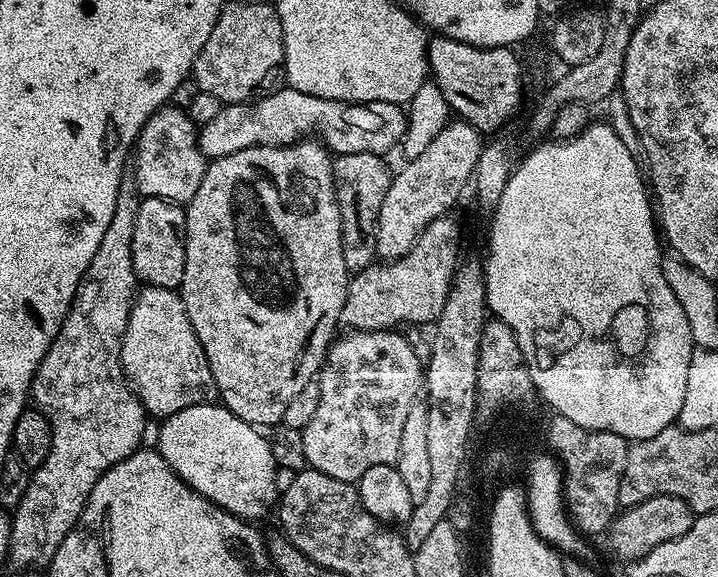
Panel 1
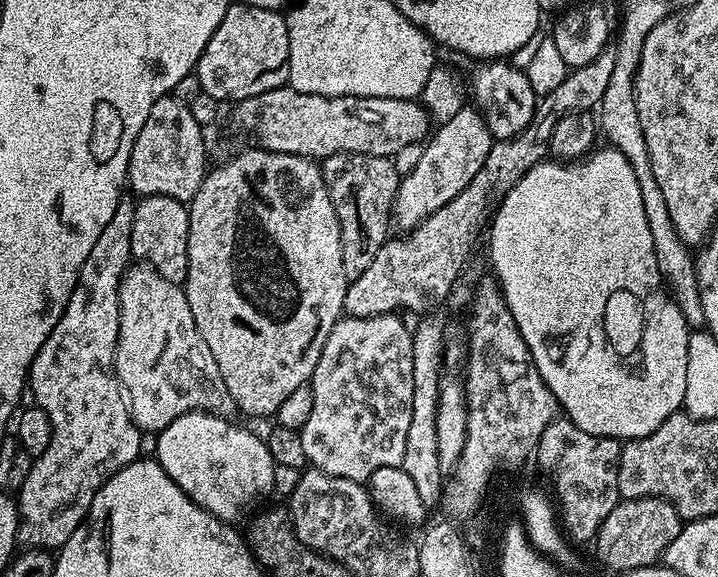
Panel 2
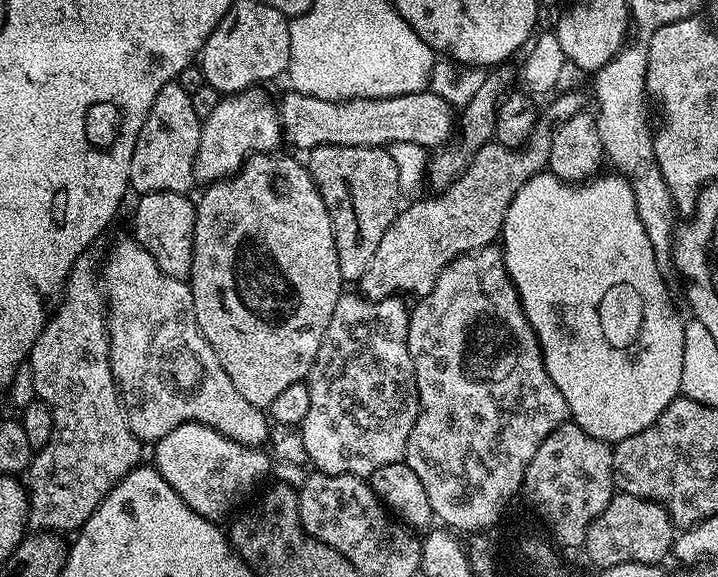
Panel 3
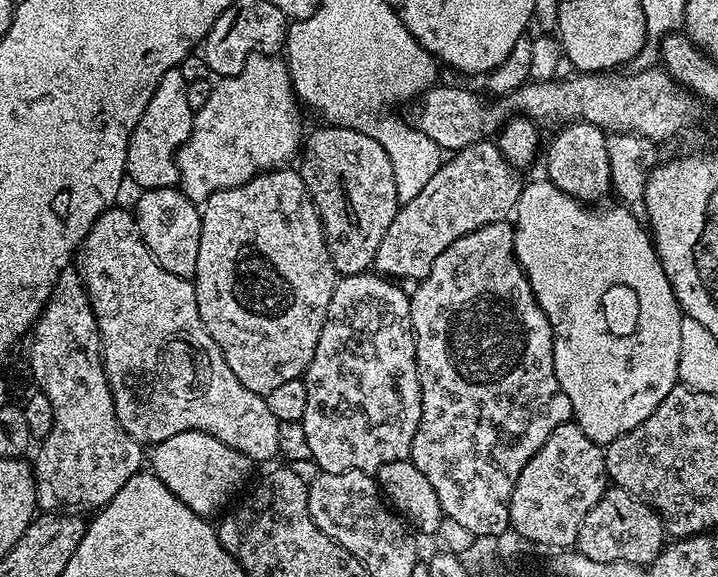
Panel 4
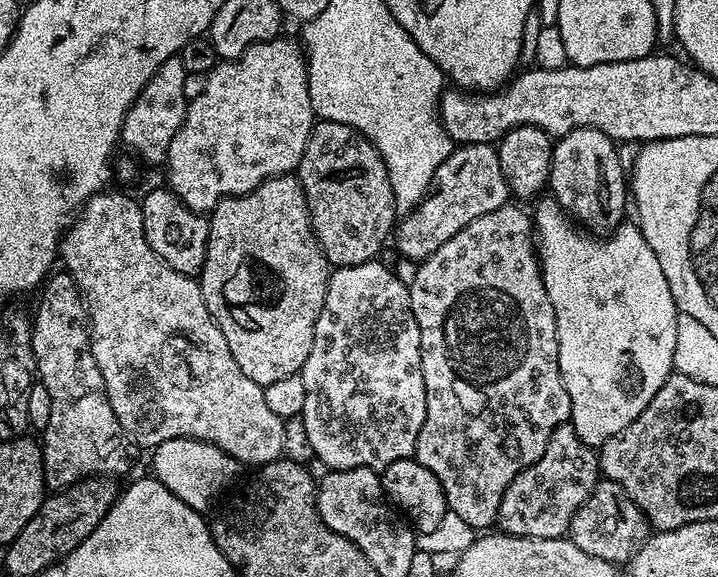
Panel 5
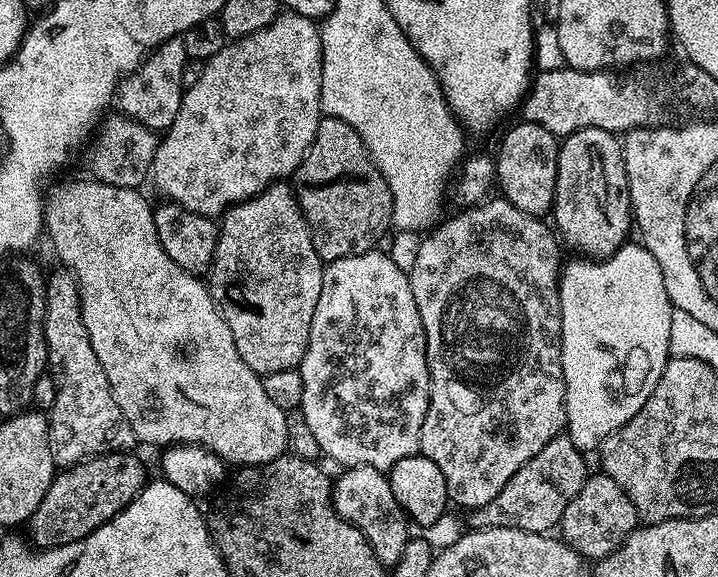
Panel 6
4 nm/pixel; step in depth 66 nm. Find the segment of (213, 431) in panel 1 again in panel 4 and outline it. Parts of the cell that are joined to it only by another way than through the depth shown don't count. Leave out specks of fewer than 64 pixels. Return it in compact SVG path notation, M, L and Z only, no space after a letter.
M183 432L174 434L174 438L166 438L166 442L151 449L150 464L151 460L150 468L157 478L183 504L190 506L194 514L205 518L215 517L249 483L248 475L254 468L254 462L246 454L226 446L226 442L218 442L218 438L205 432Z

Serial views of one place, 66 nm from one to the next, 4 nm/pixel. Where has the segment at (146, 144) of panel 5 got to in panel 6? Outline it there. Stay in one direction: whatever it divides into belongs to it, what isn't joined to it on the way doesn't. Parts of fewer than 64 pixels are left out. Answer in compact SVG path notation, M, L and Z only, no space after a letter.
M180 38L167 40L148 53L148 59L127 73L118 85L118 108L125 116L137 120L142 126L160 134L178 118L178 110L184 97L183 72L189 67L190 59L186 46Z

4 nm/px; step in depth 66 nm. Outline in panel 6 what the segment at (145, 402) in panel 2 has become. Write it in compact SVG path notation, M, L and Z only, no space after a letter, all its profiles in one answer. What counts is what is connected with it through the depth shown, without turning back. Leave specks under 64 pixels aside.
M87 178L88 180L72 180L69 184L56 184L47 189L46 199L44 201L44 219L43 227L52 231L52 248L60 255L59 263L63 267L69 269L76 278L76 285L80 288L80 305L82 306L82 322L86 322L86 330L90 334L90 346L94 346L94 354L98 354L98 362L102 362L102 370L106 370L106 382L110 382L110 390L114 394L114 402L118 402L118 410L122 410L122 414L126 418L126 422L130 426L130 430L134 430L137 441L143 444L160 444L159 446L171 446L174 444L199 444L200 447L210 450L215 456L221 456L225 462L232 466L247 466L249 464L265 464L274 458L285 455L288 447L288 439L286 438L286 413L278 406L274 406L274 402L270 402L270 398L266 395L264 389L264 381L256 375L254 370L250 370L250 366L246 366L246 362L242 362L242 354L238 354L238 346L234 346L234 334L230 334L230 326L226 326L224 315L220 313L220 307L216 305L216 299L209 292L207 283L199 275L182 270L182 266L178 266L178 262L174 262L174 258L170 258L170 254L166 254L166 250L162 250L162 242L156 233L154 226L153 205L148 205L148 200L143 195L143 191L135 188L123 188L122 186L110 186L109 184L101 184L95 178Z

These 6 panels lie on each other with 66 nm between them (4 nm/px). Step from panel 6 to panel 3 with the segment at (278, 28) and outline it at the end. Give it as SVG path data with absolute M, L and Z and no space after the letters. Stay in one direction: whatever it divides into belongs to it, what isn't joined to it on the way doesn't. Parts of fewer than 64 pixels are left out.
M250 87L244 92L237 92L236 95L225 95L214 106L214 110L209 116L203 117L200 126L200 145L198 154L194 158L194 174L196 180L201 185L207 186L214 184L218 180L225 180L232 176L240 167L248 161L249 156L258 156L261 154L272 154L277 151L276 148L282 144L282 133L280 131L280 113L277 105L268 101L268 96L259 87Z

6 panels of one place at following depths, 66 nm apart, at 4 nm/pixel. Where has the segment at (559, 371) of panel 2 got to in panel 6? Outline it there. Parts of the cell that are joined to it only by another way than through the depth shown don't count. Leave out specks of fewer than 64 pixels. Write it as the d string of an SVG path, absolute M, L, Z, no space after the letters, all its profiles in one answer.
M626 242L607 258L576 258L573 264L565 263L560 273L560 357L566 390L566 435L578 450L595 453L600 443L614 434L654 394L658 378L667 366L670 353L670 318L673 306L662 282L662 266L654 262L654 254L639 242Z

